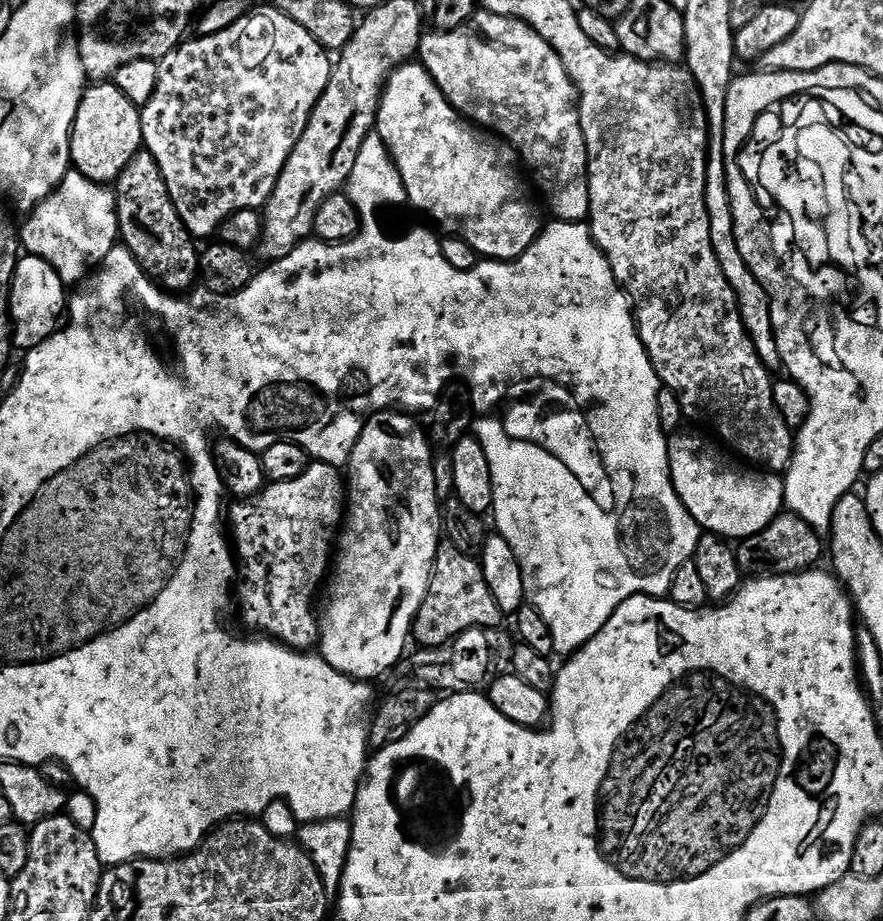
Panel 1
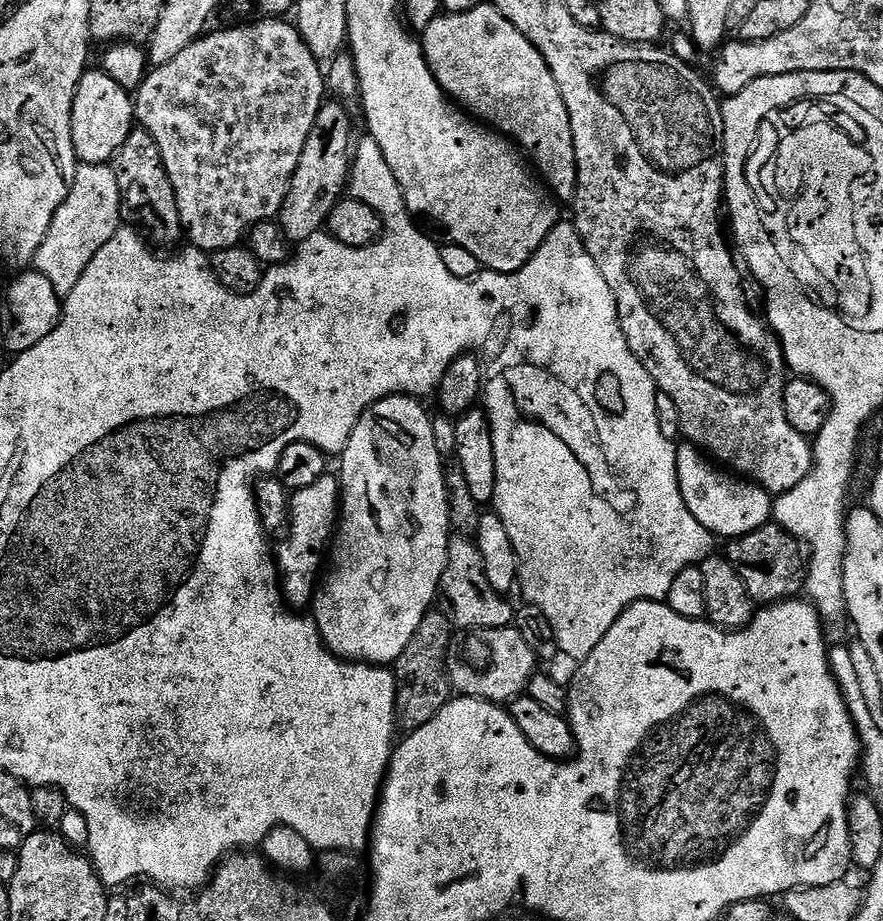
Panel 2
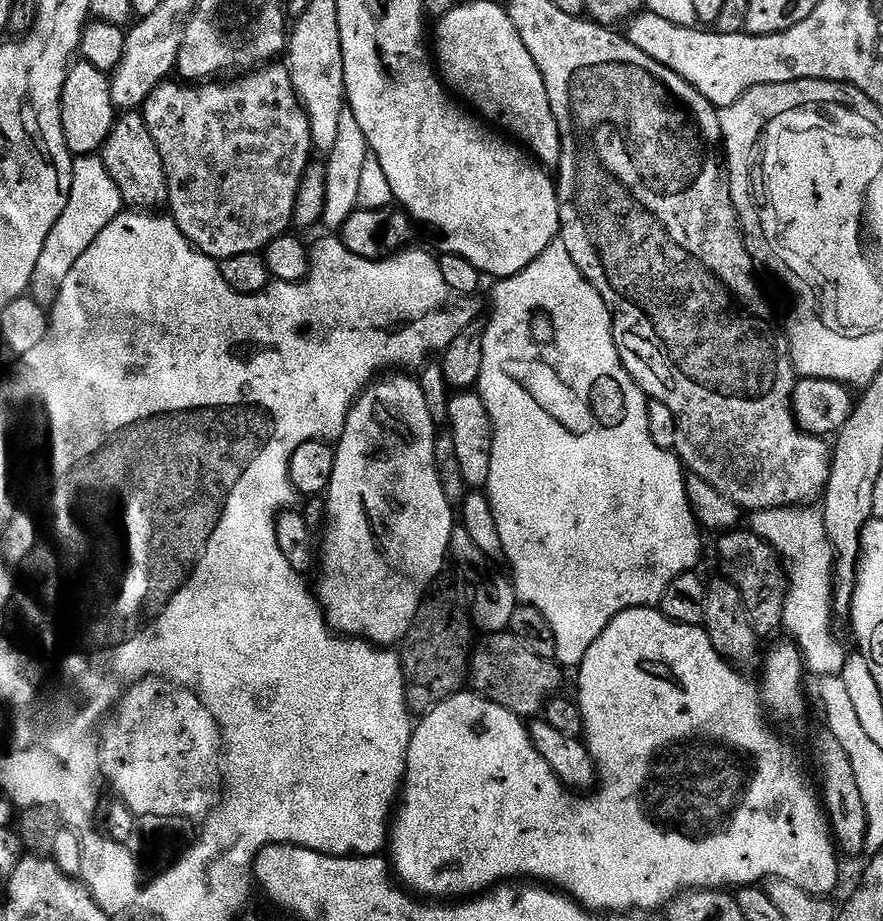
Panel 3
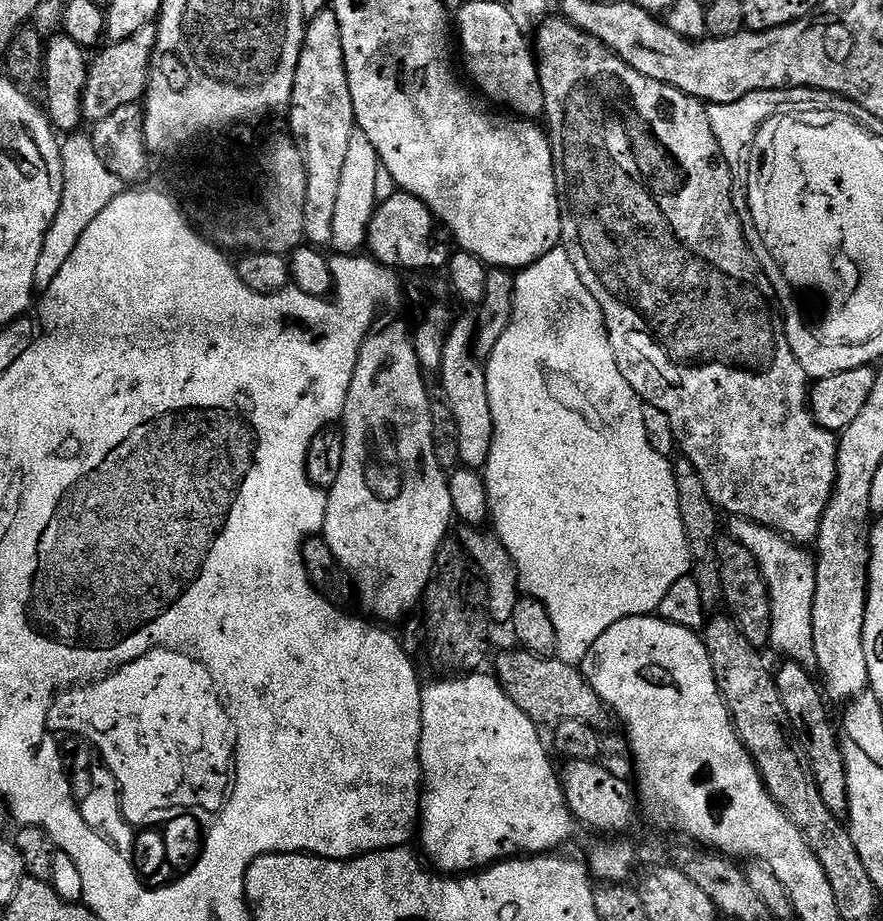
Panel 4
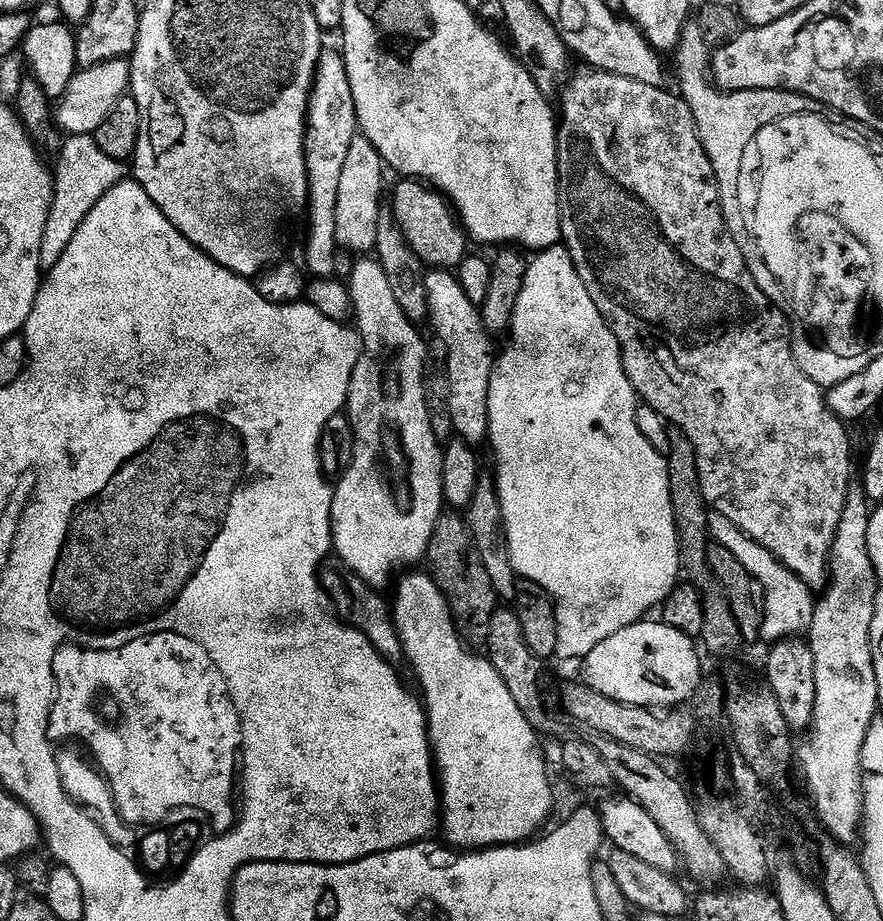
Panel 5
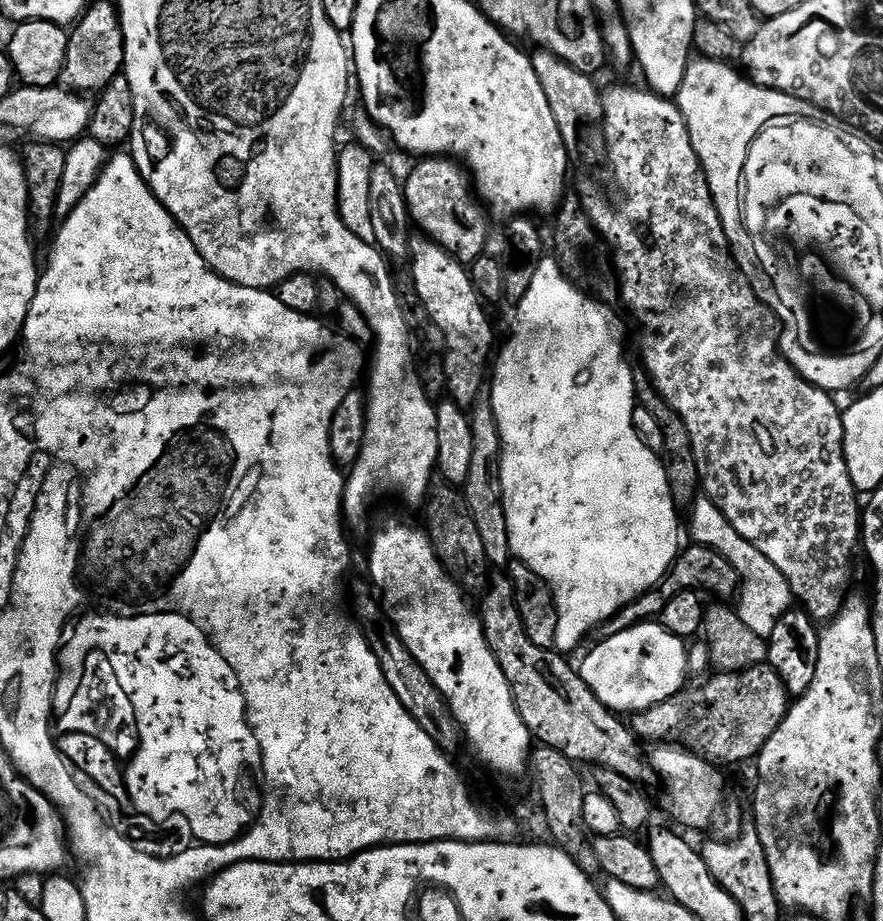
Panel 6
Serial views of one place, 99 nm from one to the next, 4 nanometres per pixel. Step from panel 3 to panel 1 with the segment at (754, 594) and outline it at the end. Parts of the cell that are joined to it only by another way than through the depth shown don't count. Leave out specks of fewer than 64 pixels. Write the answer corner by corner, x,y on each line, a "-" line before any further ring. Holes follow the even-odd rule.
783,511
775,516
758,534
747,536
735,545
736,557
741,573
749,577
758,576
789,576
795,572
806,572
817,567
820,555
825,555
826,544
822,541
821,533
812,529
802,518
798,518
793,512

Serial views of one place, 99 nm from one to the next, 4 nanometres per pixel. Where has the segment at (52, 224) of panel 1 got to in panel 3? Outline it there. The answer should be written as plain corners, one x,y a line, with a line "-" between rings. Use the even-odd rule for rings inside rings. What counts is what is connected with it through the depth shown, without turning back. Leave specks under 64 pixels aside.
94,154
77,157
72,165
71,194
66,210
50,232
31,279
29,293
39,305
52,307
74,264
90,248
90,243
94,242
98,234
120,215
123,208
121,192
113,176
106,170
103,159

